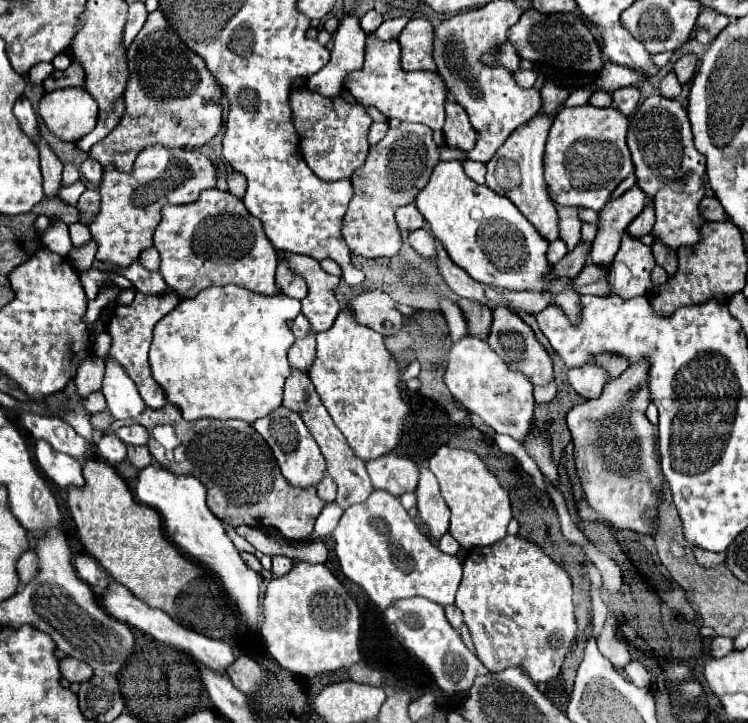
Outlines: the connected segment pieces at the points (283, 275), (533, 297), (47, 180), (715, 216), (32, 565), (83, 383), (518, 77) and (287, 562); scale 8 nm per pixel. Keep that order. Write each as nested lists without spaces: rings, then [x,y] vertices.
[[[279,255],[279,265],[277,265],[277,285],[281,287],[281,293],[295,297],[295,299],[303,299],[307,297],[307,283],[303,277],[295,275],[287,263],[285,263],[285,255]]]
[[[505,291],[503,293],[505,299],[509,299],[513,303],[513,307],[517,309],[525,309],[529,313],[539,313],[543,307],[547,307],[551,303],[551,293],[533,293],[533,291],[519,291],[519,293],[513,293],[511,291]]]
[[[43,139],[39,143],[39,153],[41,153],[41,173],[43,173],[45,195],[57,195],[61,187],[63,163],[55,157],[55,153],[49,149],[49,145]]]
[[[705,197],[701,201],[701,215],[707,219],[707,221],[727,221],[727,213],[723,211],[721,203],[715,201],[713,197]]]
[[[29,549],[29,551],[25,551],[19,559],[17,559],[17,577],[19,577],[19,581],[21,581],[21,585],[25,585],[25,583],[29,583],[35,575],[37,575],[37,557],[35,557],[35,553]]]
[[[91,355],[91,359],[85,359],[79,365],[79,371],[75,375],[75,385],[81,397],[87,397],[93,391],[101,391],[101,383],[103,383],[103,375],[105,375],[105,363],[103,359]]]
[[[515,71],[513,77],[515,77],[515,83],[519,83],[523,89],[531,89],[535,85],[537,73],[535,71]]]
[[[283,555],[273,557],[273,575],[281,577],[281,575],[287,575],[291,569],[293,569],[293,561],[289,557],[283,557]]]

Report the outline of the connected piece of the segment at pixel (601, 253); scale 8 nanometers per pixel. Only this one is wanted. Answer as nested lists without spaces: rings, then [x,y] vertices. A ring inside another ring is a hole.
[[[633,187],[619,199],[611,199],[603,211],[599,213],[599,231],[591,247],[591,261],[599,265],[611,265],[611,259],[619,250],[621,235],[627,229],[627,225],[643,211],[647,195],[639,189]]]

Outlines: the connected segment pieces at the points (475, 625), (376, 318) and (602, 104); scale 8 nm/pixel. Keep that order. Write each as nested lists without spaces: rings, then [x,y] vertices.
[[[507,535],[491,547],[477,547],[465,553],[463,581],[459,585],[455,605],[463,611],[477,657],[489,671],[499,673],[507,667],[521,665],[535,683],[547,683],[559,675],[565,655],[575,639],[577,623],[571,597],[571,579],[563,567],[559,567],[537,543],[519,535]]]
[[[363,289],[347,305],[357,323],[371,327],[383,337],[395,335],[403,325],[403,315],[395,309],[395,301],[381,289]]]
[[[597,91],[597,93],[593,93],[593,97],[591,97],[591,101],[589,101],[589,103],[595,107],[605,108],[613,105],[613,99],[611,99],[611,93]]]

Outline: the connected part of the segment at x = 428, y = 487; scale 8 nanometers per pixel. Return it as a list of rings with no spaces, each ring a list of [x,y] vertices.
[[[421,469],[421,479],[417,485],[417,509],[421,523],[427,527],[429,537],[437,543],[449,531],[449,507],[439,493],[439,483],[429,469]]]

